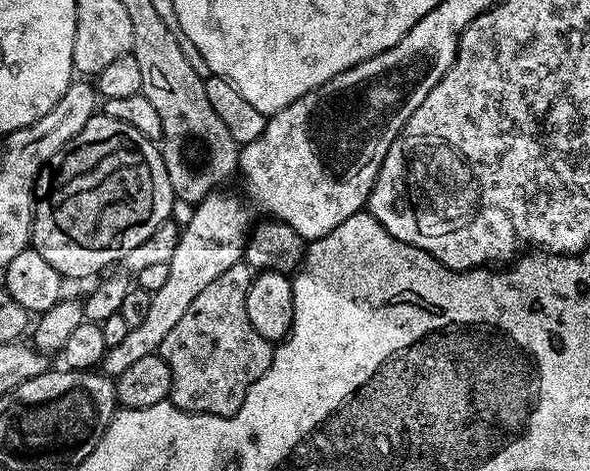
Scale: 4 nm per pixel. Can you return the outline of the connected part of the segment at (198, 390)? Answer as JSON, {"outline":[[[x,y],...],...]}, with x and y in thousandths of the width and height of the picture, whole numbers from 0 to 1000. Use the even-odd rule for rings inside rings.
{"outline":[[[407,554],[395,571],[381,571],[361,605],[347,605],[341,622],[320,648],[320,665],[293,690],[286,715],[273,724],[268,752],[286,775],[290,794],[290,834],[286,854],[308,873],[327,873],[339,881],[398,881],[408,868],[422,826],[459,779],[463,752],[461,722],[442,715],[436,699],[422,682],[422,665],[415,656],[415,631],[422,622],[422,605],[429,590],[427,569]]]}

